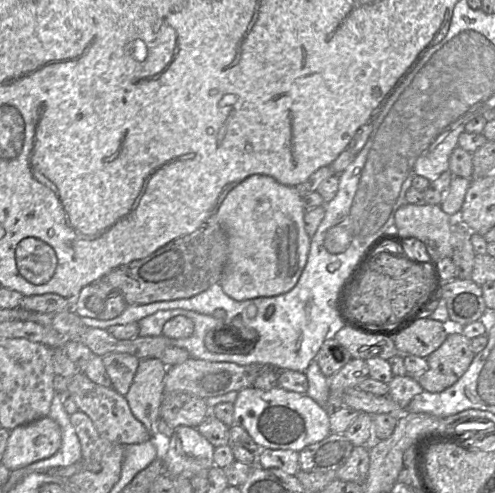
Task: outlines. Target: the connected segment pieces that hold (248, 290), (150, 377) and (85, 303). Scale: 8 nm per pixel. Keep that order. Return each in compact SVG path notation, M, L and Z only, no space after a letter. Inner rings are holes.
M267 175L247 177L227 193L211 218L221 225L227 235L228 258L218 283L228 296L238 301L278 296L297 284L310 249L311 238L304 221L306 210L302 196L294 186L283 185Z
M160 359L141 360L125 395L131 412L152 437L158 434L156 426L167 372L168 367Z
M103 280L83 287L72 303L71 310L78 316L100 320L113 319L128 306L123 296Z

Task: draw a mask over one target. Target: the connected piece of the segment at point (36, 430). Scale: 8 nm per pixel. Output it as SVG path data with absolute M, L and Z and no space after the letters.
M47 416L10 431L1 463L12 472L53 456L61 443L60 426Z

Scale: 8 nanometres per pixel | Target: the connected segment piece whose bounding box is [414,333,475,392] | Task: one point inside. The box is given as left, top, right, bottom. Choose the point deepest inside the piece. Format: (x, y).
(449, 362)

